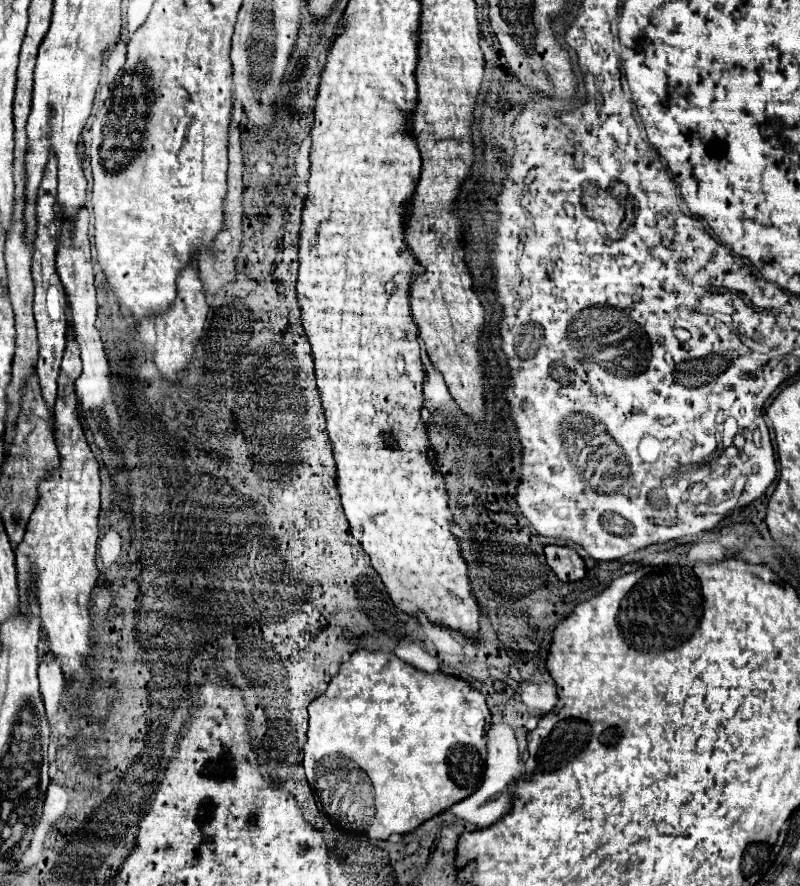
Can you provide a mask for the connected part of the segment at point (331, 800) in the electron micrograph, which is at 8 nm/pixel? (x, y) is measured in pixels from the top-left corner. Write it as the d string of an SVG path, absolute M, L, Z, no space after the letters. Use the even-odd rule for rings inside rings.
M356 650L348 662L340 664L338 674L330 680L326 692L322 696L318 696L314 702L310 702L308 714L310 714L308 740L304 744L306 780L314 792L318 810L322 814L326 814L340 828L364 832L368 838L374 838L374 840L386 840L394 832L408 834L408 832L414 832L426 820L440 814L440 810L446 810L448 806L474 794L480 784L480 776L486 766L486 730L484 728L486 728L486 720L490 718L490 712L488 712L484 696L462 678L456 678L456 676L450 676L444 672L434 672L434 674L420 672L414 666L402 662L392 652Z

